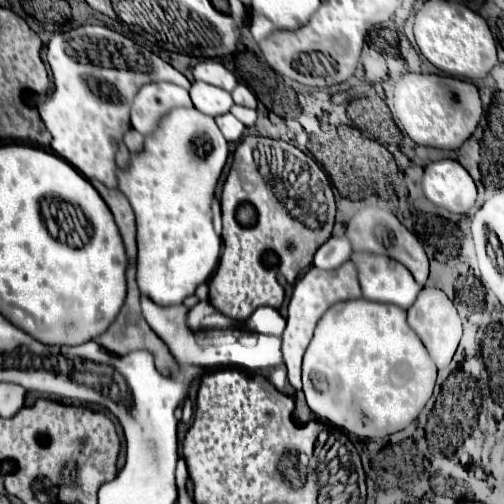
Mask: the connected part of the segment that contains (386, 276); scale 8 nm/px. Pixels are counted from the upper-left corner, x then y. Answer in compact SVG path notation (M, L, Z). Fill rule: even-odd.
M354 252L354 264L358 264L358 278L362 286L362 298L374 302L390 302L400 308L414 304L422 286L414 276L390 258Z

